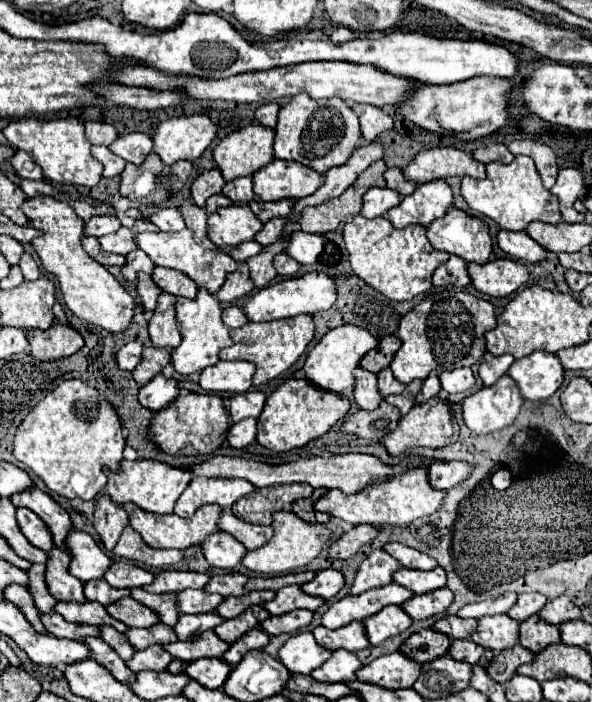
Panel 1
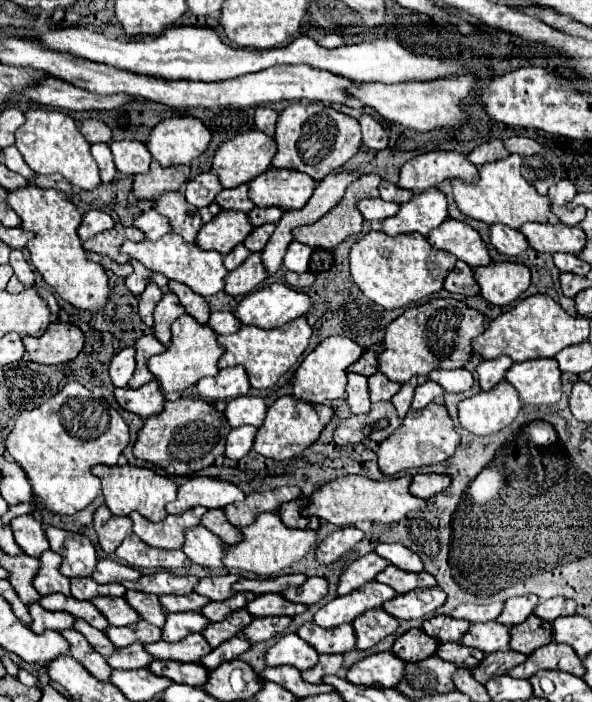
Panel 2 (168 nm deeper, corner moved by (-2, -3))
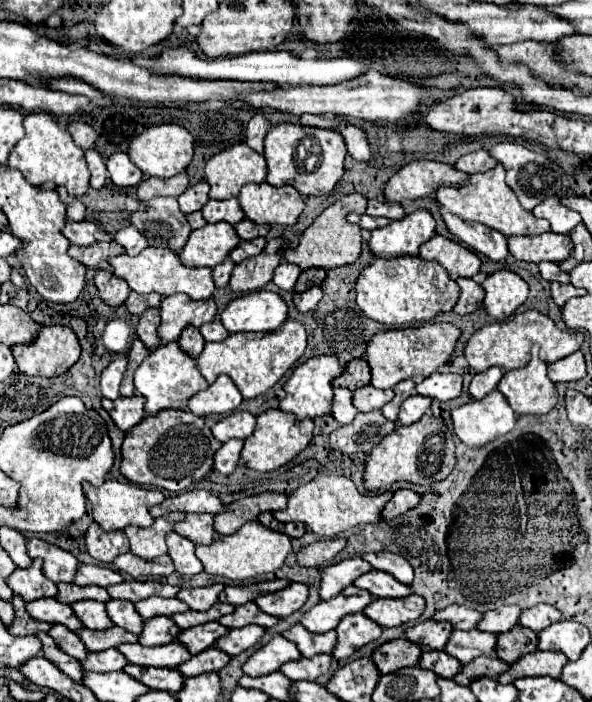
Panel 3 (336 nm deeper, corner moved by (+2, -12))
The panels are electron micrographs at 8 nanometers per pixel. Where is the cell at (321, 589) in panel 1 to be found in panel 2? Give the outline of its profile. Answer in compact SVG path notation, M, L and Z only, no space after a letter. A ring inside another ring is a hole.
M308 577L308 581L304 585L290 587L290 591L282 593L282 595L288 597L292 603L312 605L312 603L318 603L320 599L324 599L326 593L328 593L328 581L324 577Z

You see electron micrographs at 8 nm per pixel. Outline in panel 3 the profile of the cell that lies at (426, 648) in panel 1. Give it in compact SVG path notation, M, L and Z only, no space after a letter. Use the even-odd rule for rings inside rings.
M390 640L372 652L372 662L380 674L390 674L404 666L416 666L418 660L420 648L408 640Z

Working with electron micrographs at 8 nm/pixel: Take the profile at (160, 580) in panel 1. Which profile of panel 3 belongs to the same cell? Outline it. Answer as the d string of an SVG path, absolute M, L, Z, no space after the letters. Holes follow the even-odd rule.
M130 580L130 582L108 586L106 590L108 590L108 594L112 598L138 602L138 600L144 600L144 598L150 598L150 596L174 598L180 588L178 586L170 586L170 584L162 584L162 582L154 582L154 580L142 580L142 582L140 580Z

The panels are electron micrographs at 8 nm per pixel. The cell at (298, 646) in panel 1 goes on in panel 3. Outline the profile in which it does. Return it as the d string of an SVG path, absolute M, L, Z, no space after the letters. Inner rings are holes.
M274 636L268 644L264 644L246 660L242 670L248 676L264 676L264 674L276 672L284 662L296 660L296 658L300 658L298 648L284 636Z

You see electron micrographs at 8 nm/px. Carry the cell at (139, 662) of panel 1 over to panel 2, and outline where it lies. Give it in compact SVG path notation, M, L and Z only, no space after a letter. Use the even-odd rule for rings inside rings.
M140 643L132 645L132 647L118 649L116 655L108 657L108 663L110 663L114 669L124 669L124 671L148 667L152 661L154 661L152 655L148 655L148 651L146 651Z

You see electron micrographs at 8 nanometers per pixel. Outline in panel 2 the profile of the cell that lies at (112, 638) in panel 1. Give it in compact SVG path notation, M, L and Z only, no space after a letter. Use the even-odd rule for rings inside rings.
M76 619L76 627L74 627L74 629L80 631L80 633L92 643L92 647L94 647L100 655L110 657L112 653L116 653L116 647L112 645L112 641L106 637L104 631L94 629L94 627L90 627L86 621L80 621L80 619Z

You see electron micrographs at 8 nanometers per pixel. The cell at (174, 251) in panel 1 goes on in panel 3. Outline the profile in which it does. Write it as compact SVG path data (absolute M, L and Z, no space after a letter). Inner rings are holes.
M144 248L138 256L114 256L112 260L108 260L108 264L114 268L114 276L126 280L126 284L130 286L130 290L138 292L138 294L150 294L156 292L160 296L170 296L170 294L188 294L192 300L202 300L212 296L214 292L214 280L212 280L212 270L210 268L186 268L180 264L178 254L172 252L170 248Z

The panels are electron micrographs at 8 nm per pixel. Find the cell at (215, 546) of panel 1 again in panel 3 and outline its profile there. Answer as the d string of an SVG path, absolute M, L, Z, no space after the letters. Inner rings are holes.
M168 532L166 546L168 546L168 556L174 562L176 572L180 572L184 576L194 576L204 570L200 560L194 554L194 544L188 538L184 538L176 532Z

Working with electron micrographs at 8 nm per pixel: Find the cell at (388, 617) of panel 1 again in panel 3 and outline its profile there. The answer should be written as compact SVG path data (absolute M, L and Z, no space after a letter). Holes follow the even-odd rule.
M360 612L360 614L344 616L340 620L340 624L336 626L336 632L338 632L338 642L334 646L332 656L336 660L346 660L358 648L362 648L368 642L376 640L382 634L382 628Z

